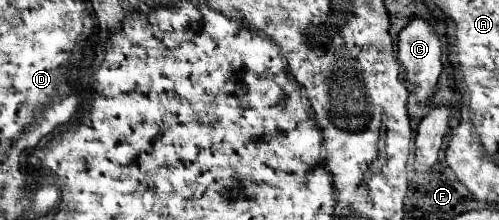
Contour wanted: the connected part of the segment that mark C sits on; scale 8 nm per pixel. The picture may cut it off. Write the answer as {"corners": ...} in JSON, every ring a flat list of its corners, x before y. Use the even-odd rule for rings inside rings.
{"corners":[[414,16,408,22,408,26,398,34,398,60,404,64,406,78,414,86,414,92,420,102,426,102,434,94,434,86,442,72,440,56,442,56,442,42,440,42,440,36,438,36,432,20]]}

